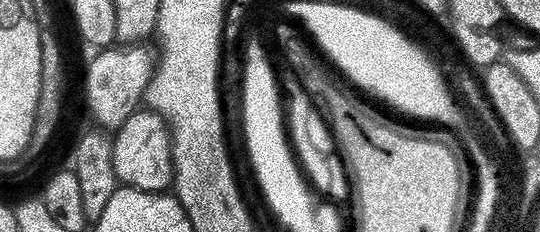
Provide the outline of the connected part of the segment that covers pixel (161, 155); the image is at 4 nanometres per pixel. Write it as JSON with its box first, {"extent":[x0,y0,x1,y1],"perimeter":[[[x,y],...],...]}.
{"extent":[112,109,174,192],"perimeter":[[[137,109],[118,128],[112,139],[114,173],[121,184],[135,187],[138,191],[163,192],[174,183],[172,142],[163,119],[151,109]]]}

